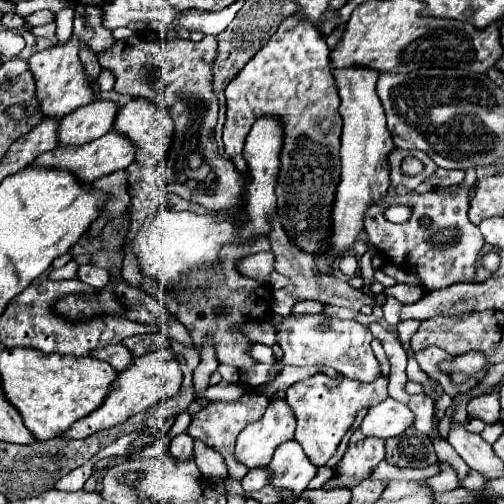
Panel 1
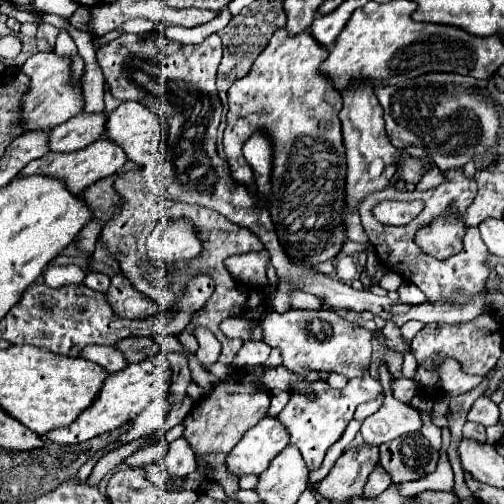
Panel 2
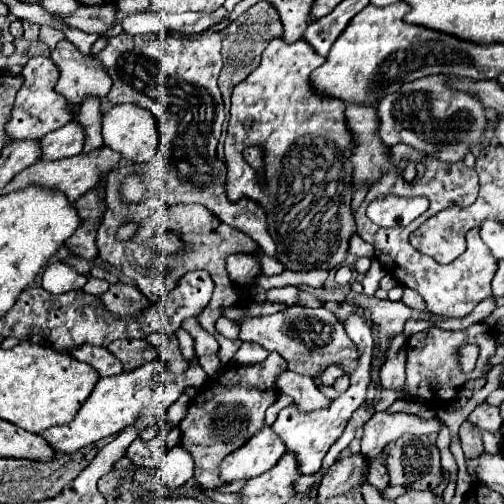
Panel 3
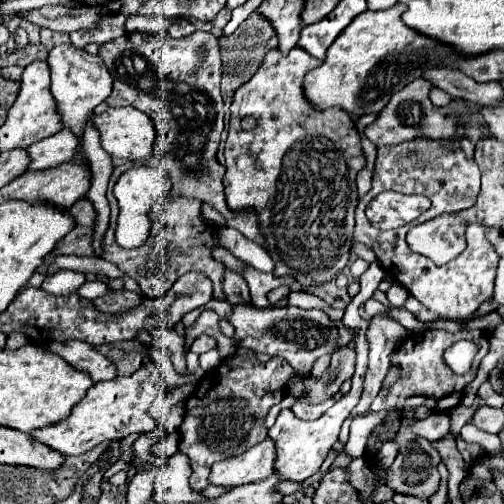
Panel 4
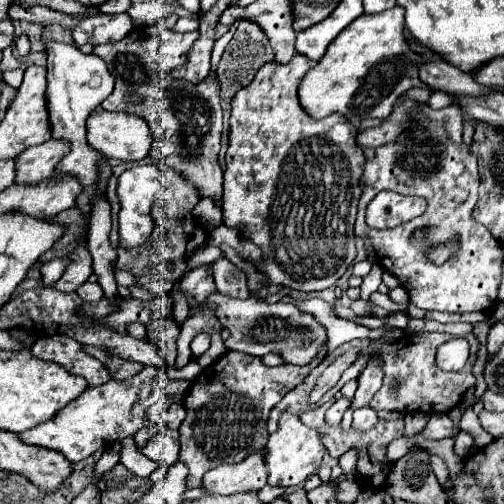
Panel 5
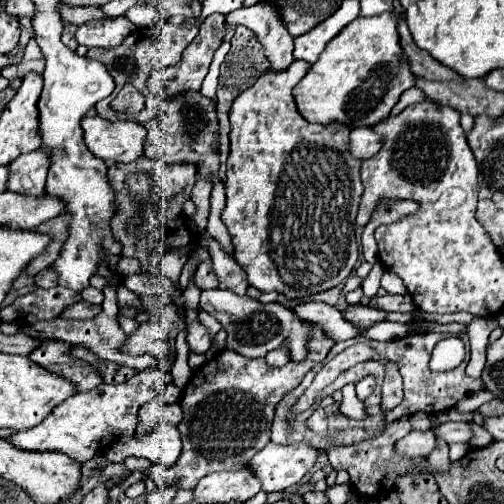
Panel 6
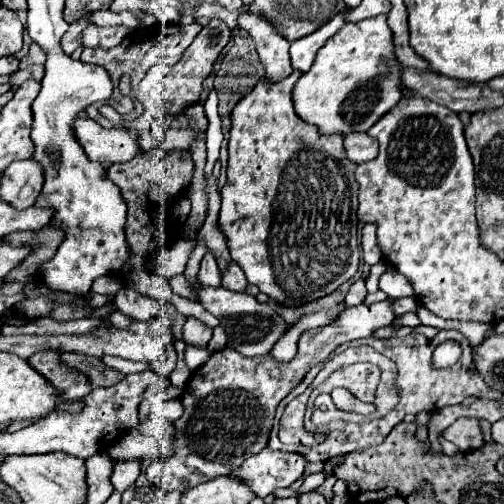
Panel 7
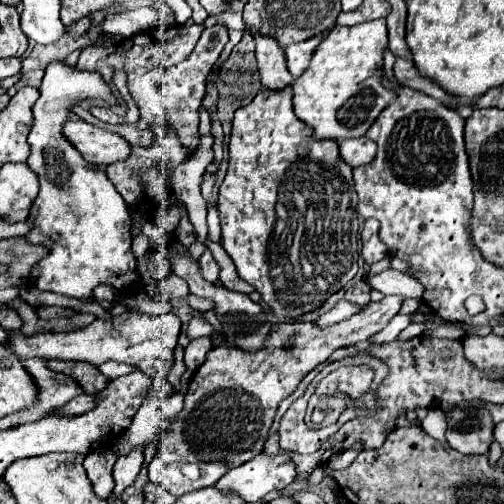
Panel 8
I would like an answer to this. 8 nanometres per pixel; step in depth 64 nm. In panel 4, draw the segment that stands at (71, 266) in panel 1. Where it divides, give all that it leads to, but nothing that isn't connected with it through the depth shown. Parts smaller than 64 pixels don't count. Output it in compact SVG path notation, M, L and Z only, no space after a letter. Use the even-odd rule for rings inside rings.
M62 270L58 276L46 276L42 288L50 294L74 294L86 282L84 272Z

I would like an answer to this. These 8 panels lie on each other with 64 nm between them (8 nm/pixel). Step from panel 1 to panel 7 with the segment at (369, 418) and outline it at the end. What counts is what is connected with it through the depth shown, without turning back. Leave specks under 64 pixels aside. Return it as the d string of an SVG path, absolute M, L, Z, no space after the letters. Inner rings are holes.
M458 418L452 426L448 426L442 434L446 440L450 440L452 444L456 444L460 448L460 452L470 452L470 450L478 450L484 446L484 432L480 428L480 420L478 418Z

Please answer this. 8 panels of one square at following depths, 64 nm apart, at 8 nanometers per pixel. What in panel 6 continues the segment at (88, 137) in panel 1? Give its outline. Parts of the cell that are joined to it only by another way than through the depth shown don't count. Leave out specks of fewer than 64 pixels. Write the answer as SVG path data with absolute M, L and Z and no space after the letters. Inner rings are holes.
M38 148L34 152L28 152L24 156L18 156L8 166L10 176L6 190L26 196L40 196L44 192L46 174L48 174L48 156L44 156L44 150Z

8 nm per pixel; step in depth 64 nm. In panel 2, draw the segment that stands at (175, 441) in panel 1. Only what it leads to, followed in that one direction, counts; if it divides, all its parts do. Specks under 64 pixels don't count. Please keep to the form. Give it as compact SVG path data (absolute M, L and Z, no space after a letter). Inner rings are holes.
M178 438L170 444L168 454L164 456L164 466L170 478L186 478L190 472L196 470L196 460L192 448L184 438Z

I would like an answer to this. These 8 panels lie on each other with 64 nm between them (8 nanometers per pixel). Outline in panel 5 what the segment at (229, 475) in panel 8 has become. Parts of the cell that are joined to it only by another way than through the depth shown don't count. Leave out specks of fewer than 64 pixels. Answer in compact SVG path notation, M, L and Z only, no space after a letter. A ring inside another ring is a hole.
M284 412L280 416L280 430L276 434L270 434L266 452L264 452L264 462L268 468L268 484L270 486L298 486L306 482L308 476L318 472L322 456L324 456L324 446L322 446L320 434L300 424L298 416L290 416Z

